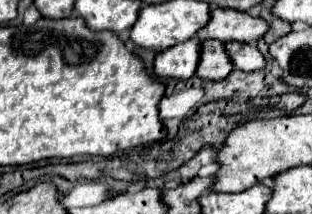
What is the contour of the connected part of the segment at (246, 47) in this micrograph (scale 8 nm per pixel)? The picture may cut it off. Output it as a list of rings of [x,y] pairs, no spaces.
[[[226,43],[226,53],[232,59],[234,67],[240,71],[260,71],[266,67],[266,61],[258,47],[252,43]]]

